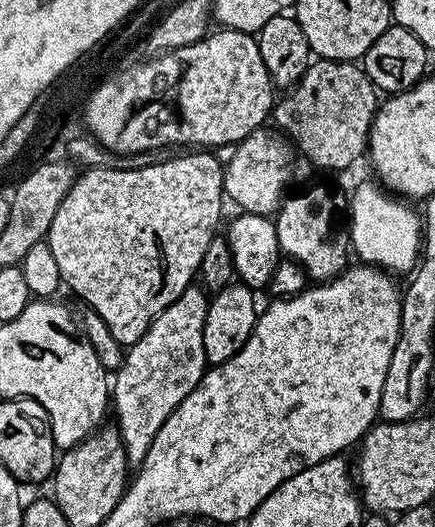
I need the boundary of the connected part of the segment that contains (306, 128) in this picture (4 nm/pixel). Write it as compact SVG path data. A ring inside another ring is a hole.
M313 59L302 78L275 101L275 127L288 137L312 164L340 172L365 155L372 120L378 107L378 89L359 63Z

